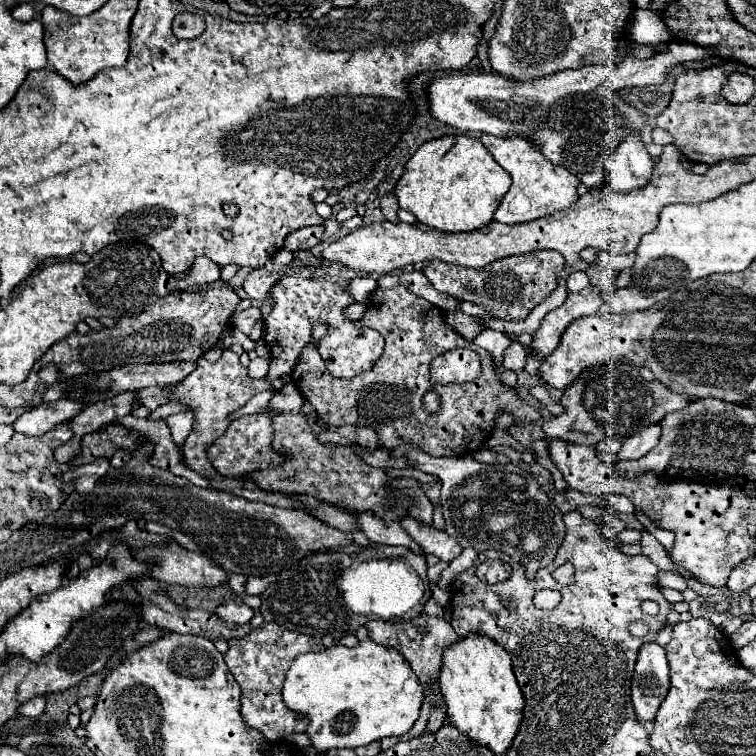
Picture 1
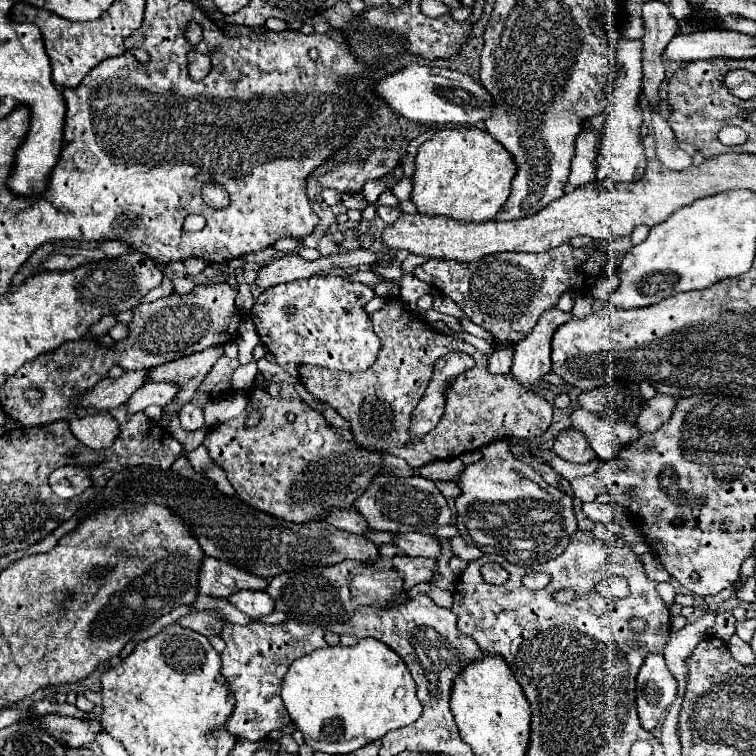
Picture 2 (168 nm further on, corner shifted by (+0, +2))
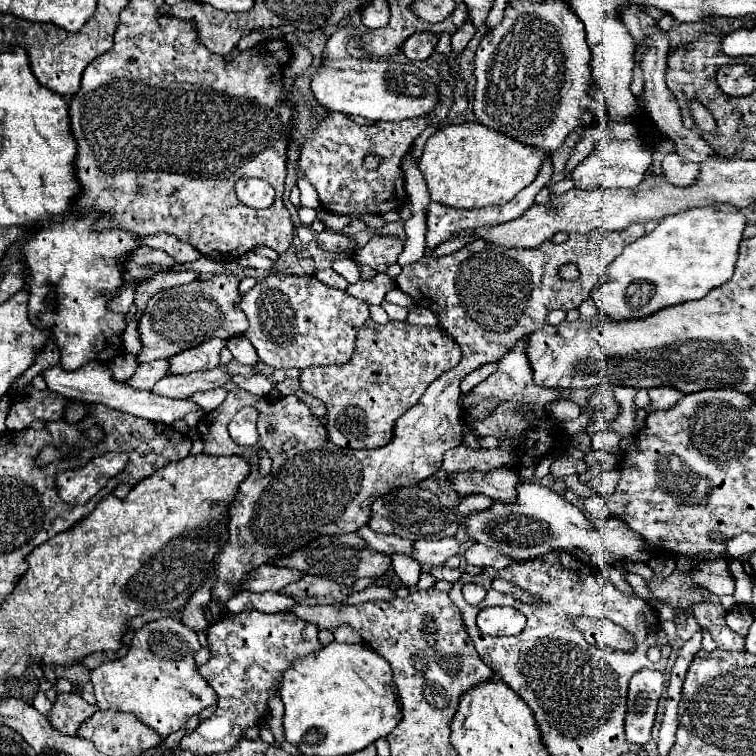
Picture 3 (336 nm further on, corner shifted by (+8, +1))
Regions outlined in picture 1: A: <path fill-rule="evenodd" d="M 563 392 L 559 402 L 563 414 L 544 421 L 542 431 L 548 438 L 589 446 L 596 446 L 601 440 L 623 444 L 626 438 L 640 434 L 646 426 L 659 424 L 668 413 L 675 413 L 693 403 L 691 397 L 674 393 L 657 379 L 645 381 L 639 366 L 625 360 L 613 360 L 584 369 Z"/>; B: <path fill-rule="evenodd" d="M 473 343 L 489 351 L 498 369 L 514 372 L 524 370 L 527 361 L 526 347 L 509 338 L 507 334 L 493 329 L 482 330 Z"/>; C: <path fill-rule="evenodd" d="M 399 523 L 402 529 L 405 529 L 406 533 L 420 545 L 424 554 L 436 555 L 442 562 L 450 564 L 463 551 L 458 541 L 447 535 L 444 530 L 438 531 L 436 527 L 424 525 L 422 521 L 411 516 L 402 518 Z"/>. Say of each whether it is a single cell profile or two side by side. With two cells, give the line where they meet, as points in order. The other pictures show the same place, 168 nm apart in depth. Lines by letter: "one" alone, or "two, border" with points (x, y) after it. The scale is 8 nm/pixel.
A: one
B: two, border (512, 339), (502, 352), (502, 363), (505, 368)
C: one

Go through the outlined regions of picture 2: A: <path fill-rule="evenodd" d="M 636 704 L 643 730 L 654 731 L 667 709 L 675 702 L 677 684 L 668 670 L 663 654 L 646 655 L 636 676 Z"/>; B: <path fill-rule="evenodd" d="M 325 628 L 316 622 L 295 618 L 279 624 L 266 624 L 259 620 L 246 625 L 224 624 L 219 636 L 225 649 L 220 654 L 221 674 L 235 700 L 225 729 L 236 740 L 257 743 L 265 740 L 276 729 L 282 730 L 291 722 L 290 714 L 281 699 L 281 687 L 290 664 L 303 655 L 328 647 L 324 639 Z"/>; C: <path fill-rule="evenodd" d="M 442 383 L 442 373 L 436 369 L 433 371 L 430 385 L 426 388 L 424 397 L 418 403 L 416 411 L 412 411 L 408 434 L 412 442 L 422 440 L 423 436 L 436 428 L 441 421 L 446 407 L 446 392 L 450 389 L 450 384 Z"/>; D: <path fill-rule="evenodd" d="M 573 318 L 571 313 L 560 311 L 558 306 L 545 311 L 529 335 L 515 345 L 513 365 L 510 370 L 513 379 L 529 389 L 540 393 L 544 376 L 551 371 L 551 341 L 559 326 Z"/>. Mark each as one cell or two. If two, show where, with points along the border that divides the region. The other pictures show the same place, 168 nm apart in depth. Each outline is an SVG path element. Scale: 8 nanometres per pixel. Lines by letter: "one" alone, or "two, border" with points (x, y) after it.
A: one
B: one
C: one
D: one

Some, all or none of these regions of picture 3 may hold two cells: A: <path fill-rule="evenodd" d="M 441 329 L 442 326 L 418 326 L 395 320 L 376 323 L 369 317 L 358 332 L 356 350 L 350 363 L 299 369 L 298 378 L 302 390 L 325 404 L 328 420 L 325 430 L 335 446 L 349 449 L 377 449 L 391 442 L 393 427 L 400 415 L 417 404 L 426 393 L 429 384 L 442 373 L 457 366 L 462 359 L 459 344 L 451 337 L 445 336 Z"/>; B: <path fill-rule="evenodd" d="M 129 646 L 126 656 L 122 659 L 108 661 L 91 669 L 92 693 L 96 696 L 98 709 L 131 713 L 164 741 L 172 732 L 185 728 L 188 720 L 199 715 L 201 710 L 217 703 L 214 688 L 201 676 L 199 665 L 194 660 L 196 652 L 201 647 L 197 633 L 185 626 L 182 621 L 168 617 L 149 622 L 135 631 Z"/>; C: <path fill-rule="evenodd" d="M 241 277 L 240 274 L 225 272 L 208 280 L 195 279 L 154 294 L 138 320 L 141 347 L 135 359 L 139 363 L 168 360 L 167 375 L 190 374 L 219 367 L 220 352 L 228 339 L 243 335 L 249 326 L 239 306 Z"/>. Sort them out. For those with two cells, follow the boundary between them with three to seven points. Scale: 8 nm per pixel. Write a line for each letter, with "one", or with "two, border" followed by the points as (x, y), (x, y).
A: one
B: one
C: two, border (226, 341), (217, 336), (212, 337), (198, 345), (183, 349), (168, 360)

